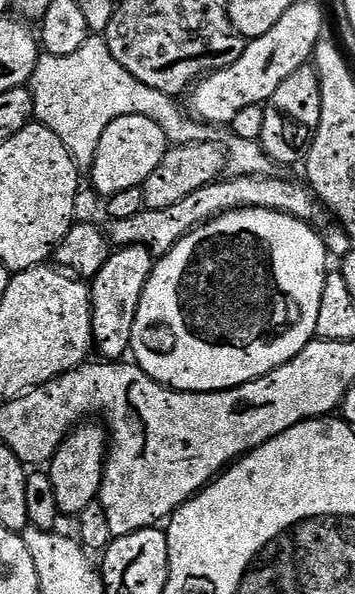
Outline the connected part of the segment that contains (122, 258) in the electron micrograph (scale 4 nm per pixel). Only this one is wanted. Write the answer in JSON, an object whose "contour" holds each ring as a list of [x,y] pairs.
{"contour":[[[125,246],[116,249],[105,260],[101,272],[90,279],[91,288],[91,340],[93,350],[100,359],[118,363],[128,357],[133,336],[133,320],[145,292],[156,259],[144,246]]]}

